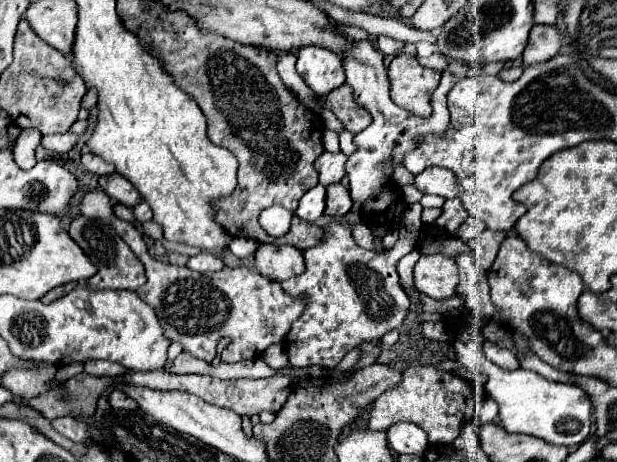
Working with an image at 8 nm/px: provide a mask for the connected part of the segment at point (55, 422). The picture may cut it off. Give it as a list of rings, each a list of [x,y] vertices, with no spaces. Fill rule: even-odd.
[[[66,415],[66,417],[56,417],[56,419],[52,419],[50,423],[52,423],[52,427],[54,427],[58,433],[62,433],[64,437],[68,437],[68,439],[72,439],[72,441],[76,441],[76,443],[86,443],[86,441],[92,439],[92,437],[88,435],[88,431],[86,431],[86,425],[80,423],[80,421],[76,421],[76,419],[70,417],[70,415]]]

